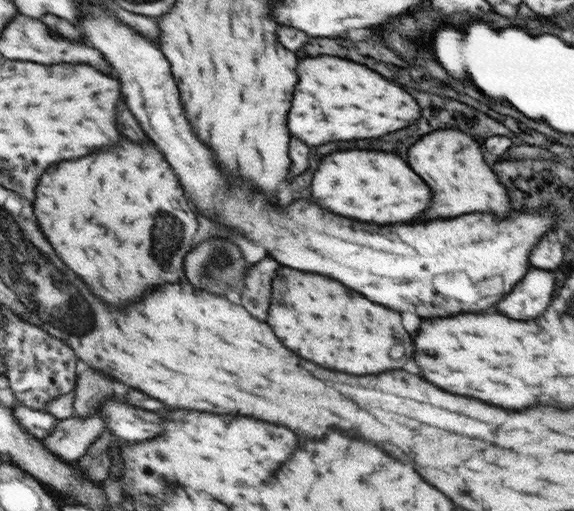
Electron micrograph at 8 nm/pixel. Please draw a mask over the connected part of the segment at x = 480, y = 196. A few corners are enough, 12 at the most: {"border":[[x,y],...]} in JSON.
{"border":[[436,130],[408,152],[432,188],[412,222],[492,212],[510,200],[478,142]]}

